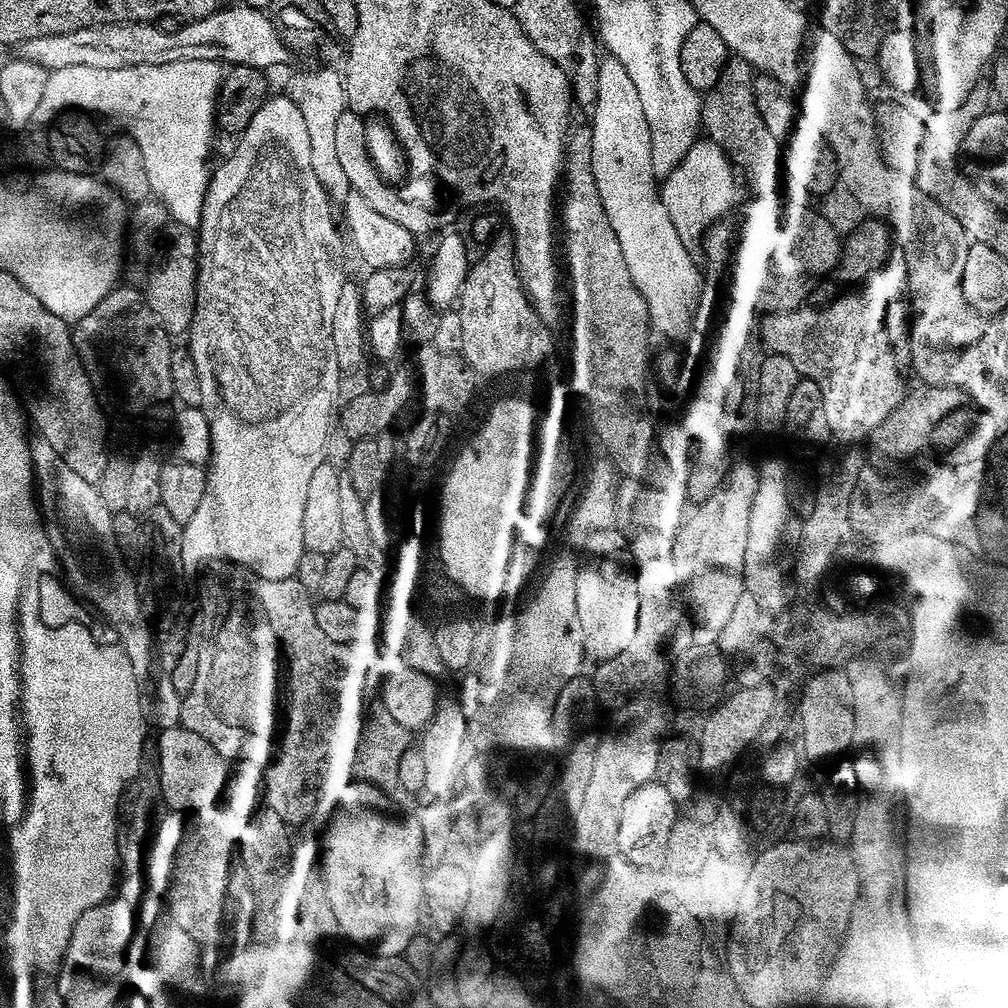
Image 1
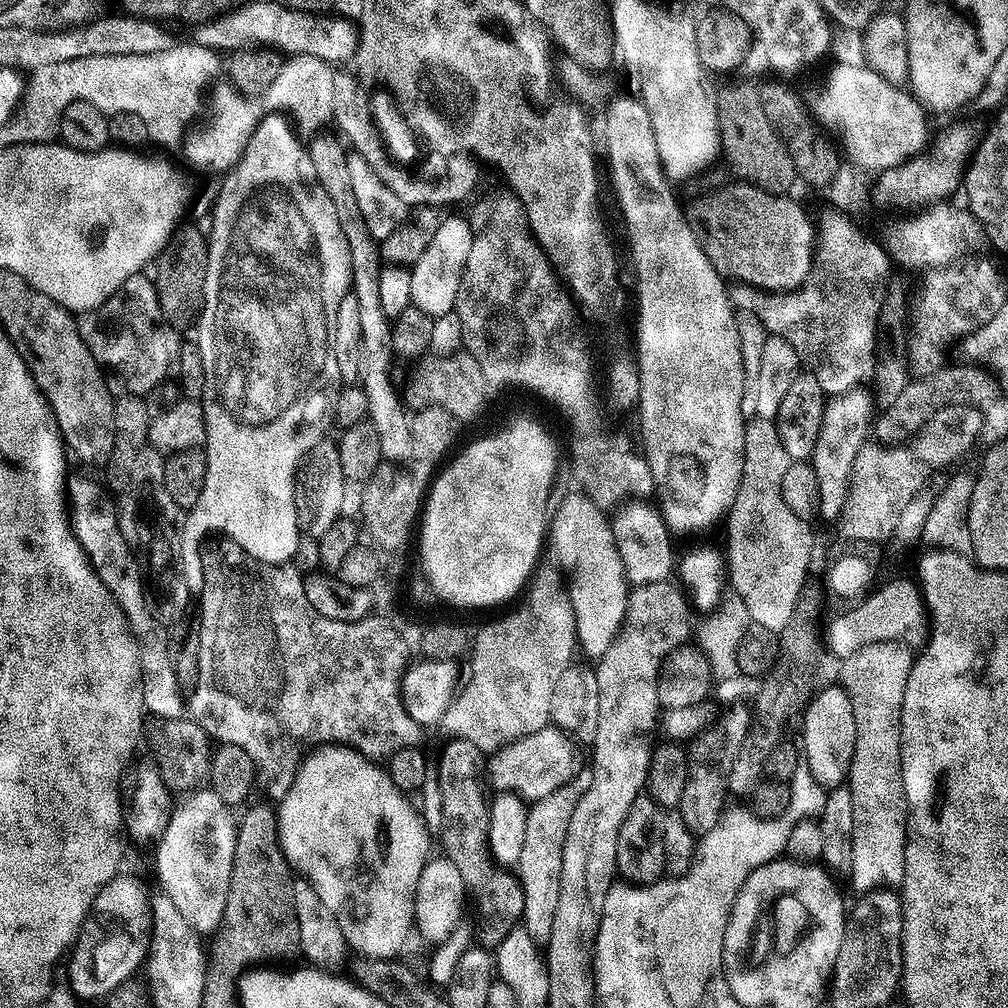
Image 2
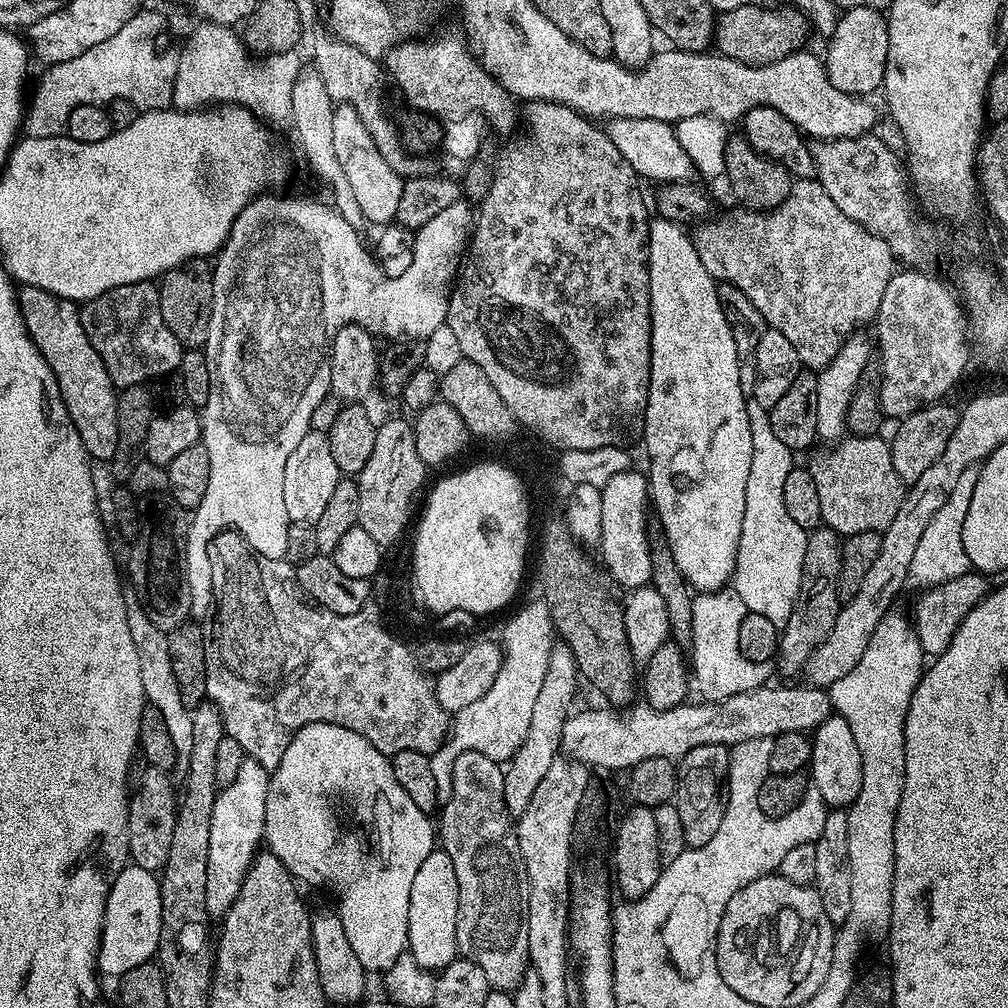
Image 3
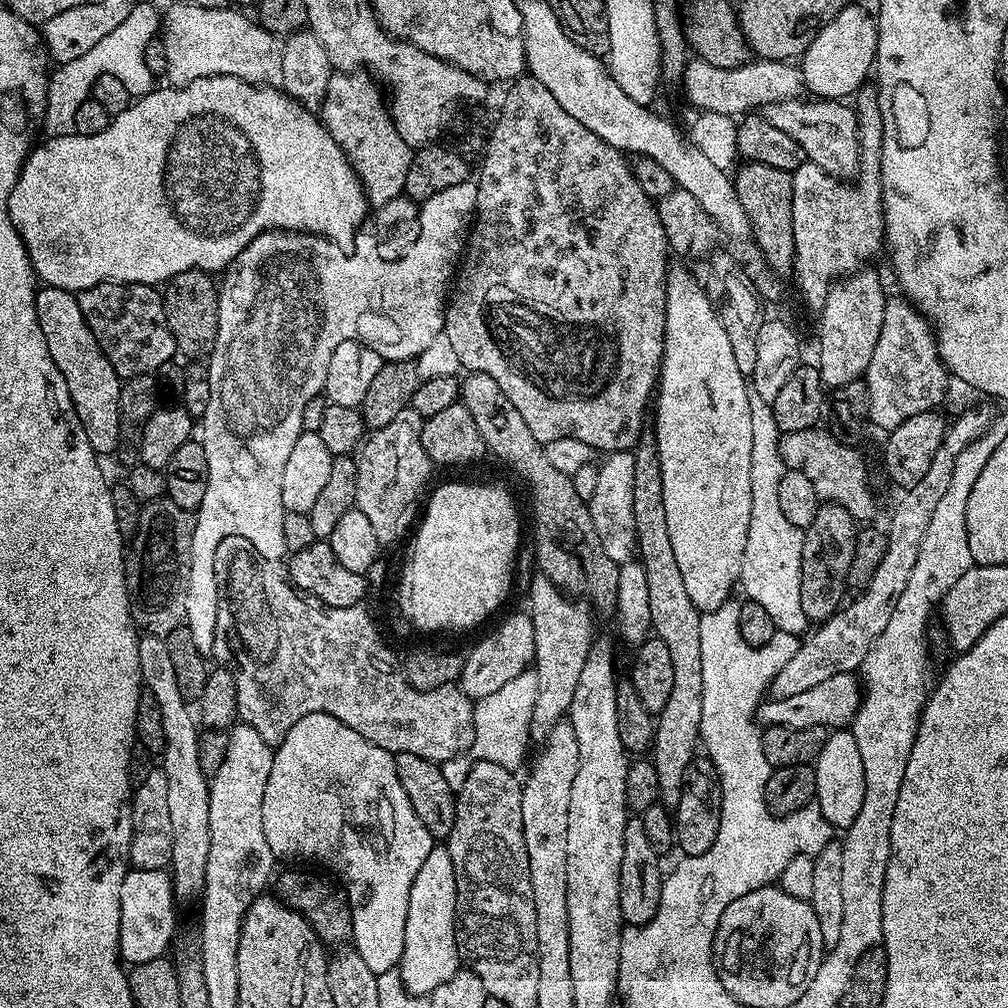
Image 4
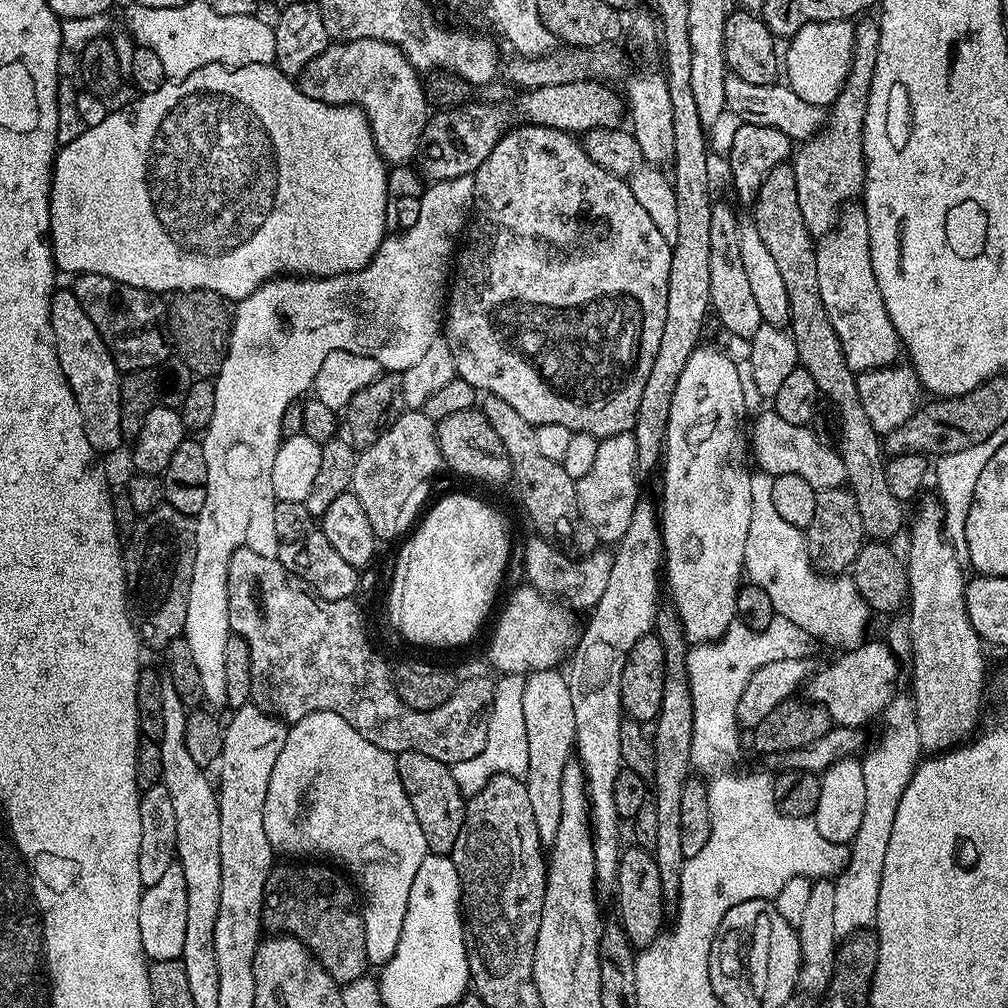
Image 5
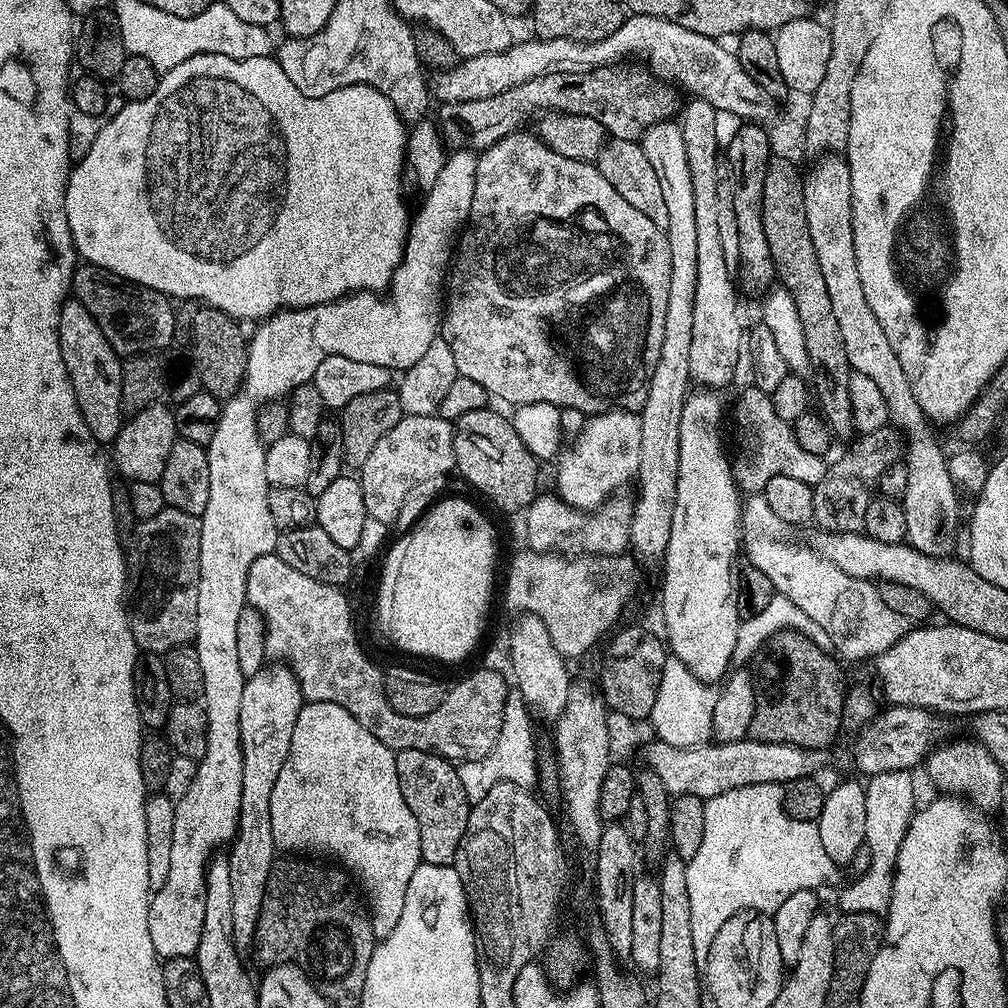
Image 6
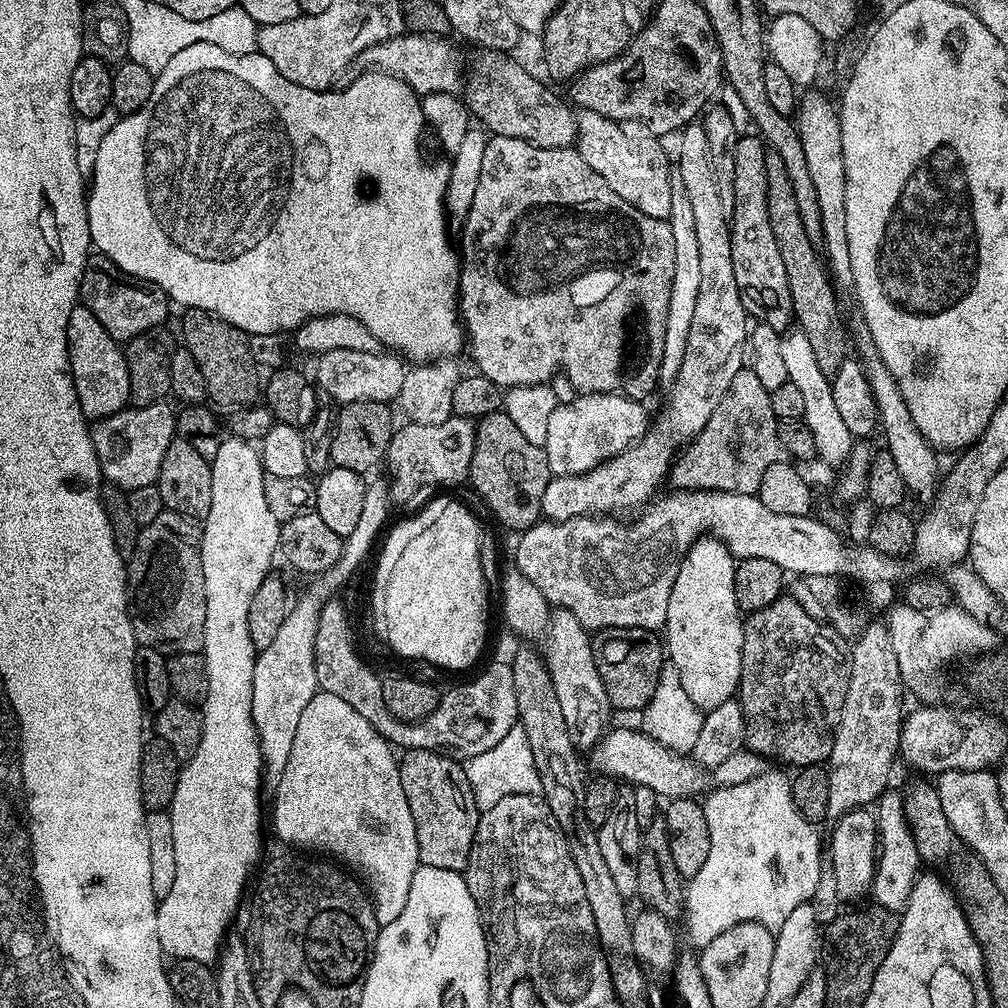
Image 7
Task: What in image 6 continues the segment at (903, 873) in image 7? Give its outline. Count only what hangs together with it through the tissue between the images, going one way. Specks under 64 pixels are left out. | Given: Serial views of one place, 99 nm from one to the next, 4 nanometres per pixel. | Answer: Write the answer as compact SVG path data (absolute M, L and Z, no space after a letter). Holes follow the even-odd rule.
M911 771L883 772L867 777L864 784L866 794L866 838L864 848L868 852L868 865L864 873L853 884L848 884L840 892L841 913L869 912L875 916L887 913L894 890L894 874L898 862L898 850L902 838L912 821L912 813L917 811L916 788L912 785Z

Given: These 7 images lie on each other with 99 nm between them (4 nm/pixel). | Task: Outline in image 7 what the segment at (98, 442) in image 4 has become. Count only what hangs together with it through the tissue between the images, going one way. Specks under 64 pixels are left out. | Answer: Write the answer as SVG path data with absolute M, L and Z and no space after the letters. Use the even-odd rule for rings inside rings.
M83 306L70 310L68 357L74 390L78 394L82 414L89 422L102 421L129 407L132 391L124 348L113 336L106 334L106 326L102 326L102 322L98 322L98 318L94 318L94 314Z

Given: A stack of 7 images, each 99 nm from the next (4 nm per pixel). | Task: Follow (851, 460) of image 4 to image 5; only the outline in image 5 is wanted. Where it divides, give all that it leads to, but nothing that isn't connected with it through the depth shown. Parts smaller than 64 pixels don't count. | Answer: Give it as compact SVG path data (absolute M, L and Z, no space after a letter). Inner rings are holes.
M764 410L750 424L750 452L754 464L767 476L782 474L798 474L798 478L806 478L810 486L821 488L838 488L847 481L846 466L842 462L839 451L828 444L823 444L811 431L811 427L802 424L785 422L775 410Z

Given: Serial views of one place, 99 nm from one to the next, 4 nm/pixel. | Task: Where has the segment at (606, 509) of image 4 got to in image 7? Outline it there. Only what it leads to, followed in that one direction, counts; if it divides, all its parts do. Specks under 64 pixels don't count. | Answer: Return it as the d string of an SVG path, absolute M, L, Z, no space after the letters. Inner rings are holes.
M586 392L573 395L570 402L557 403L554 414L550 414L550 422L546 429L544 453L553 476L577 476L583 472L594 470L602 462L614 458L644 437L649 431L648 412L639 400L632 400L618 392Z

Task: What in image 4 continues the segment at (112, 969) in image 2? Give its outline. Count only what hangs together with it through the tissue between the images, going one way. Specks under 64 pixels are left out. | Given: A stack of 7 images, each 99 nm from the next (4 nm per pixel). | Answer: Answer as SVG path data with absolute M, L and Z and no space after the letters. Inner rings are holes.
M132 868L122 882L120 895L120 958L125 965L135 966L142 962L150 962L154 958L165 955L173 947L172 935L176 932L176 904L178 897L172 888L171 875L165 869L142 870Z

